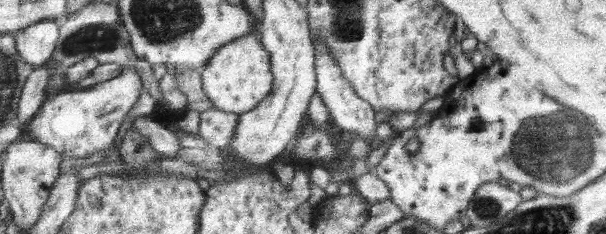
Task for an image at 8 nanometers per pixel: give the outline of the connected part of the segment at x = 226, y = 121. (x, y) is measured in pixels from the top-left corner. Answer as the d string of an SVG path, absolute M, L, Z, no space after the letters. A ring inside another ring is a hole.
M216 107L200 113L199 136L216 147L233 143L239 124L239 115Z

